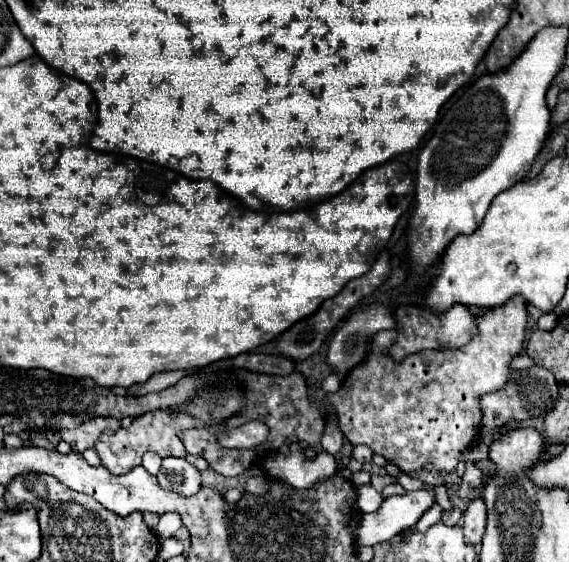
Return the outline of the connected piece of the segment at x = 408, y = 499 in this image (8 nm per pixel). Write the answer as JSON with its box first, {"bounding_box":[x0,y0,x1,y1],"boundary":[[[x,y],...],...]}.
{"bounding_box":[354,488,436,546],"boundary":[[[428,488],[384,498],[376,512],[362,516],[362,522],[354,532],[356,544],[374,546],[378,542],[386,542],[394,534],[400,534],[402,530],[416,526],[422,514],[434,504],[436,504],[436,494]]]}

